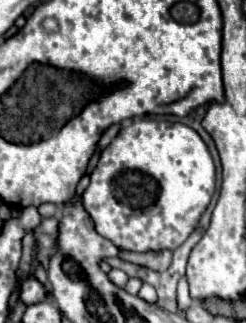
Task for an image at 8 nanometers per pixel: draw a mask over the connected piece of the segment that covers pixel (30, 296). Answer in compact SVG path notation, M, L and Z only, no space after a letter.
M28 276L28 280L24 280L22 284L22 290L20 290L20 300L26 304L26 306L32 306L32 304L40 304L40 302L46 302L46 296L50 294L50 288L46 288L40 280L36 280L34 276Z

